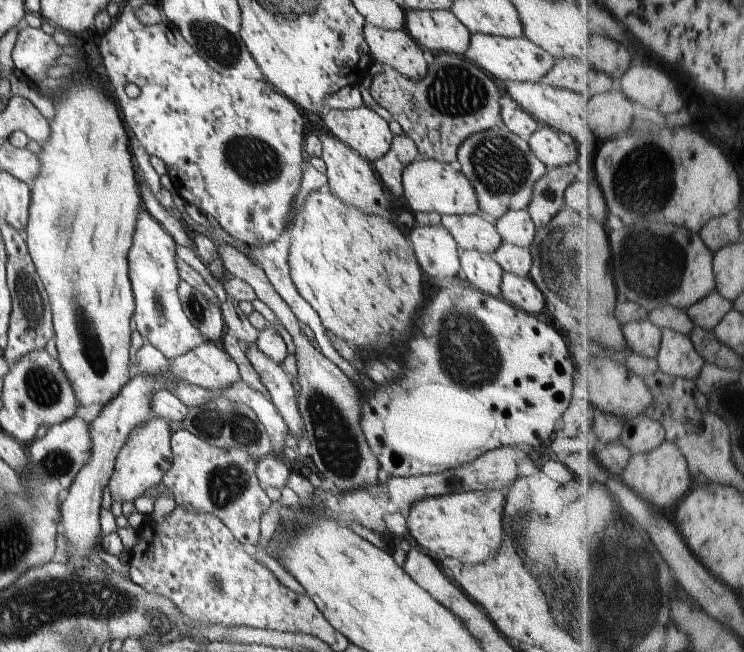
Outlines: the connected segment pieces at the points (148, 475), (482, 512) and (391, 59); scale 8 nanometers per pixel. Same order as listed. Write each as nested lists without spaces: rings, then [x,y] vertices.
[[[152,417],[145,423],[135,426],[122,445],[114,461],[114,469],[109,480],[112,500],[116,502],[134,502],[148,488],[158,486],[167,471],[172,466],[173,452],[171,449],[172,430],[170,425],[160,417]]]
[[[483,490],[466,491],[459,493],[448,493],[435,497],[426,497],[416,502],[406,516],[408,533],[418,542],[426,554],[434,559],[440,560],[443,557],[450,557],[459,560],[462,564],[476,564],[488,562],[496,558],[500,552],[502,542],[502,513],[504,510],[506,495],[502,491]]]
[[[367,23],[363,33],[374,62],[390,65],[408,78],[422,78],[427,71],[422,47],[406,29],[384,30]]]

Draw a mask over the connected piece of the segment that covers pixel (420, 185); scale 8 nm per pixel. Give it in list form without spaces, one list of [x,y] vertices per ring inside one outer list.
[[[417,158],[403,170],[401,176],[405,208],[413,213],[438,212],[444,215],[478,215],[482,214],[476,191],[461,170],[455,170],[450,163],[434,159]]]

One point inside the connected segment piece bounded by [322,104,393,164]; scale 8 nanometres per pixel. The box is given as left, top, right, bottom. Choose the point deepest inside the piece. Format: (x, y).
(363, 129)

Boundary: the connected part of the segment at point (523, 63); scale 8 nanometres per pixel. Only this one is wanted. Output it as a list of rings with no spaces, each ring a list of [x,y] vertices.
[[[471,33],[469,47],[464,52],[464,56],[485,72],[490,72],[490,76],[494,76],[494,78],[505,83],[538,83],[545,74],[550,72],[555,63],[555,58],[550,53],[547,53],[541,46],[534,44],[525,36],[512,38]]]

